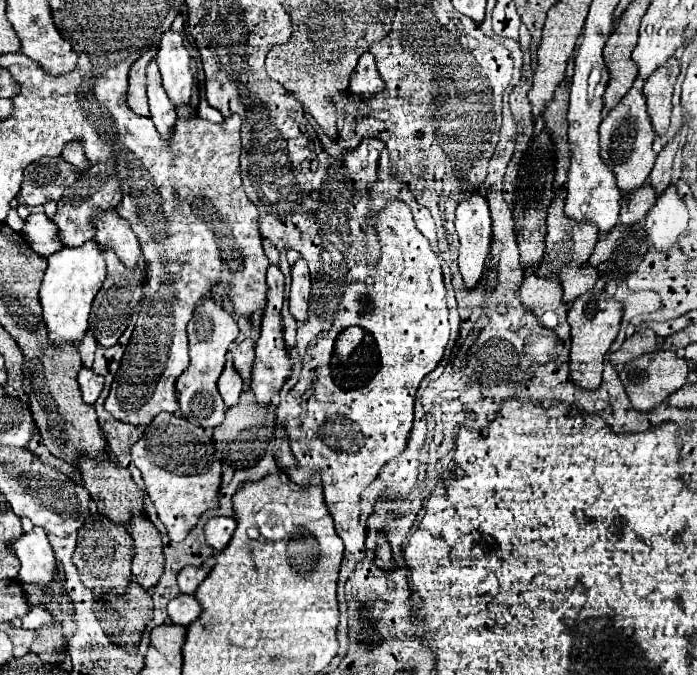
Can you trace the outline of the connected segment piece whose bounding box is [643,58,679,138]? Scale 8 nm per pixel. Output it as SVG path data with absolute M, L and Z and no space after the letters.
M671 58L645 80L643 94L647 98L647 114L651 118L655 138L661 138L669 128L671 96L677 76L679 76L679 60Z

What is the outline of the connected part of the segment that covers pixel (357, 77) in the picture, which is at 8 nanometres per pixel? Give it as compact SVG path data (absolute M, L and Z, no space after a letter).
M365 52L355 70L351 72L351 78L349 78L349 92L353 94L375 94L375 92L381 92L383 90L383 80L375 68L375 60L373 60L373 54L371 52Z

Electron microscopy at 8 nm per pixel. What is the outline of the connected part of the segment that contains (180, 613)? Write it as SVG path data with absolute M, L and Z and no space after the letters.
M179 594L177 598L173 598L169 604L167 604L167 614L169 614L169 620L173 624L181 624L181 626L189 626L191 622L195 622L201 614L201 606L199 602L193 598L193 596L187 596L187 594Z

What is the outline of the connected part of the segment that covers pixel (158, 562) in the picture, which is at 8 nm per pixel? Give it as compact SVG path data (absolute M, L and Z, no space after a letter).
M133 514L127 524L127 530L133 538L135 548L131 560L133 580L143 588L153 588L153 584L157 584L159 576L163 574L161 532L143 514Z

